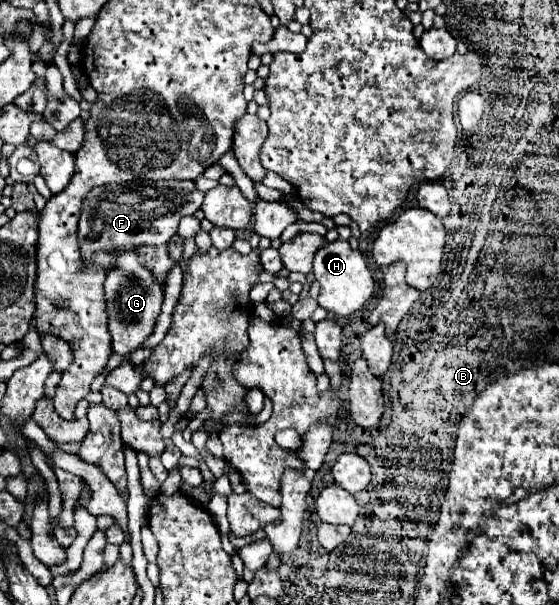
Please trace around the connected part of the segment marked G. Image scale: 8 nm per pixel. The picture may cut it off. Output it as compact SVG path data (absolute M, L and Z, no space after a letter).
M131 247L119 251L115 267L107 271L103 291L109 313L109 333L113 339L113 351L119 355L127 355L135 351L153 333L157 315L161 313L163 305L163 287L159 279L141 263L137 247Z

